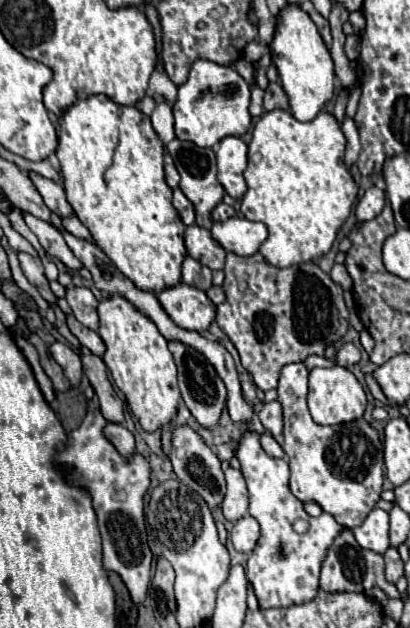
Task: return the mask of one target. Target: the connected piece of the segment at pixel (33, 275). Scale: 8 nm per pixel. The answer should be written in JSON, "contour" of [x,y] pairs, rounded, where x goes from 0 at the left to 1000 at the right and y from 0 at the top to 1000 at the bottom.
{"contour":[[[41,403],[41,409],[46,409],[51,432],[56,432],[61,441],[71,444],[71,451],[95,460],[95,467],[105,470],[105,476],[115,476],[120,482],[134,482],[134,470],[129,470],[129,463],[120,460],[120,447],[115,447],[115,441],[110,441],[110,432],[105,432],[100,416],[90,419],[90,416],[85,416],[76,406],[66,406],[66,403]]]}

